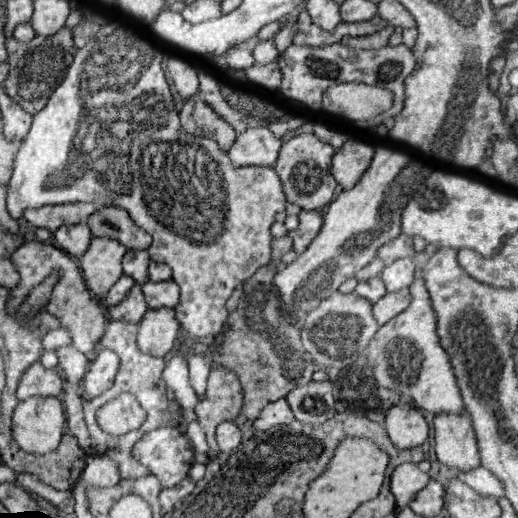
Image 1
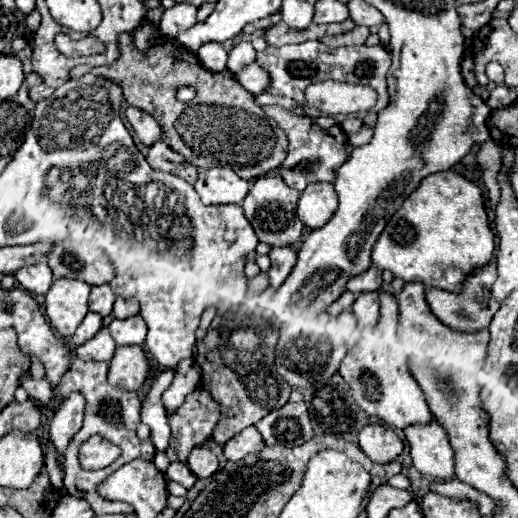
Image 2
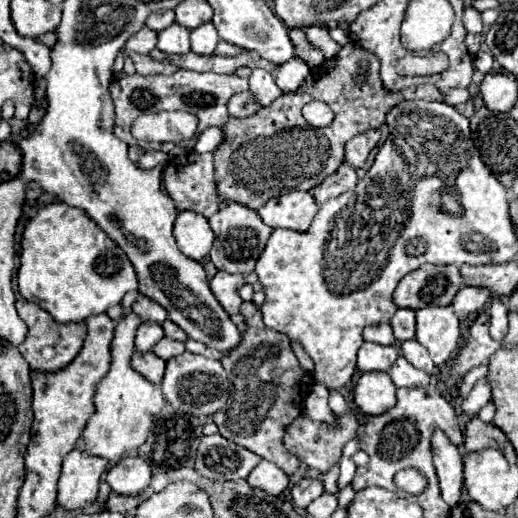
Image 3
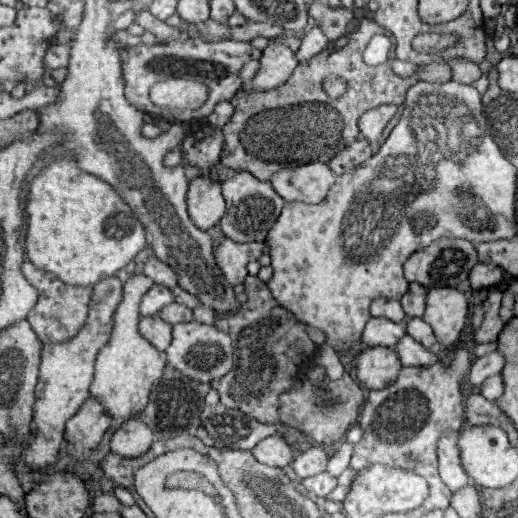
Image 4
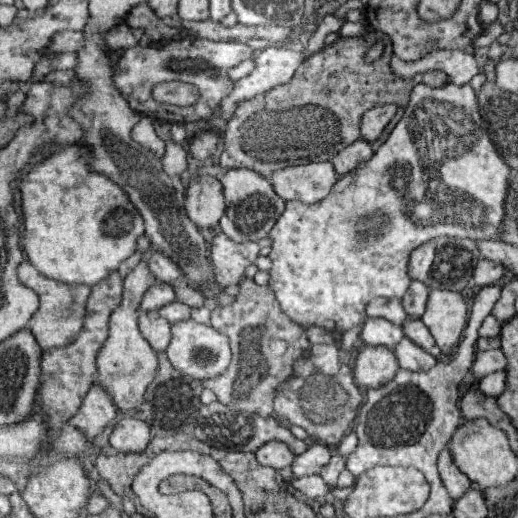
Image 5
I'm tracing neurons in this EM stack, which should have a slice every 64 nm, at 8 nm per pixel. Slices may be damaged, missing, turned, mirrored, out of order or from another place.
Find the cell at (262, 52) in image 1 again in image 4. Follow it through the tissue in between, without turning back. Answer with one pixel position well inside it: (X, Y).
(277, 62)

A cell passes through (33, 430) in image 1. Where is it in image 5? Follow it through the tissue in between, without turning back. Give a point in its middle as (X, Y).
(483, 453)

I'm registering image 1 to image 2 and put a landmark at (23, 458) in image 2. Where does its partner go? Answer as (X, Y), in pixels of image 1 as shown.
(49, 420)

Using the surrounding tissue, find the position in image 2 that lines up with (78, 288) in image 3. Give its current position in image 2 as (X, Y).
(434, 254)

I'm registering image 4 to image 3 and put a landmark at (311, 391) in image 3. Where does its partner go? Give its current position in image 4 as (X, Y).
(317, 364)

